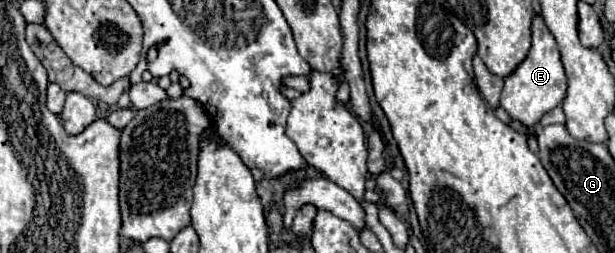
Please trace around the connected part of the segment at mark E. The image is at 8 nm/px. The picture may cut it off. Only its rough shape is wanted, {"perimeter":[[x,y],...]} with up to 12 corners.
{"perimeter":[[543,18],[505,78],[501,108],[525,126],[563,102],[561,58]]}

